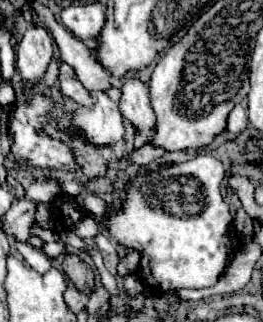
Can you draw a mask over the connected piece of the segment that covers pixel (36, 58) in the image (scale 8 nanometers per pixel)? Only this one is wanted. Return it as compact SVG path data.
M31 24L17 44L17 70L27 80L29 88L45 76L51 56L53 38L49 30L43 24Z

